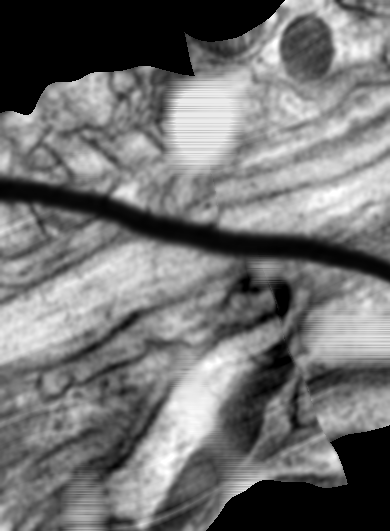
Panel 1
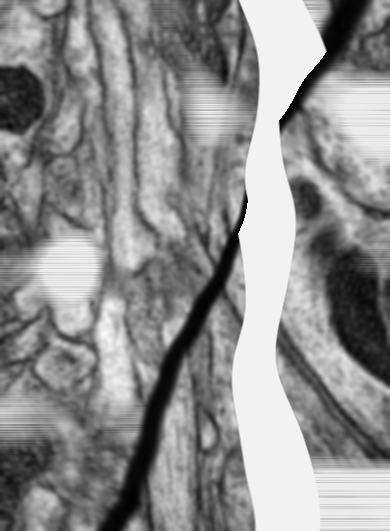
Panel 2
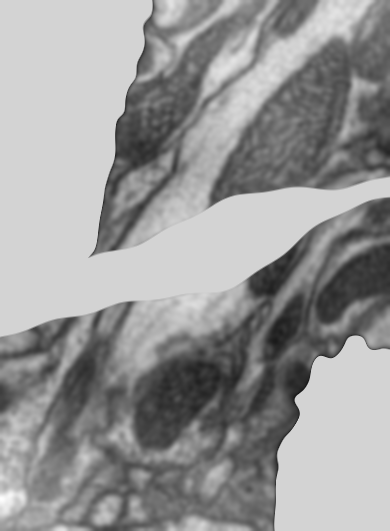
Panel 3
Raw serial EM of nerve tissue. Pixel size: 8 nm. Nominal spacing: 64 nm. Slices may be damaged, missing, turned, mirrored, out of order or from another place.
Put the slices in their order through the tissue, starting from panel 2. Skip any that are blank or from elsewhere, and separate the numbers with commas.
2, 1, 3

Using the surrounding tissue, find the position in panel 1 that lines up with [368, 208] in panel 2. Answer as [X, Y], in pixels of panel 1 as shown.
[296, 401]

